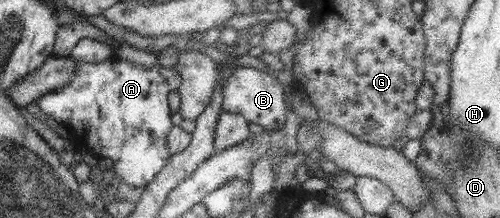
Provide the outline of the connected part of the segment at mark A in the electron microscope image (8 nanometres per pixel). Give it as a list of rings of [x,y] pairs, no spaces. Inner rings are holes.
[[[109,57],[102,63],[84,63],[84,61],[75,61],[74,73],[72,73],[72,77],[70,77],[70,81],[65,83],[64,87],[60,87],[60,89],[56,89],[56,91],[50,91],[48,95],[42,95],[40,99],[38,99],[38,107],[44,112],[44,114],[48,116],[53,116],[58,122],[64,123],[66,129],[68,129],[70,135],[72,135],[72,143],[77,146],[79,142],[81,142],[84,146],[90,147],[90,149],[94,149],[92,153],[96,155],[96,159],[111,159],[112,160],[112,171],[118,174],[118,177],[128,185],[132,185],[132,187],[145,187],[150,182],[152,182],[160,170],[168,164],[169,158],[172,156],[169,152],[169,147],[167,146],[167,133],[170,131],[170,128],[173,126],[172,124],[172,111],[170,111],[168,95],[170,95],[171,91],[178,91],[178,87],[180,87],[180,82],[182,78],[180,78],[180,74],[175,70],[167,69],[160,64],[152,67],[152,69],[144,69],[141,65],[137,65],[135,63],[131,63],[127,60],[117,59],[115,57]]]

